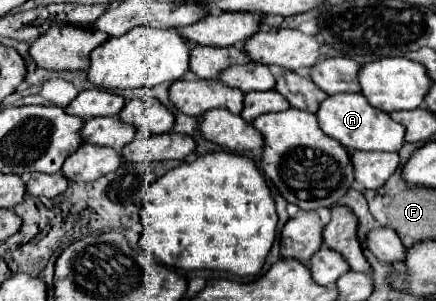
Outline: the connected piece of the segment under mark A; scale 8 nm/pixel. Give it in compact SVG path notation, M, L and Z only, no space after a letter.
M332 94L320 102L318 126L330 138L336 138L346 150L382 150L398 152L404 144L404 126L394 122L386 112L372 108L362 94Z

